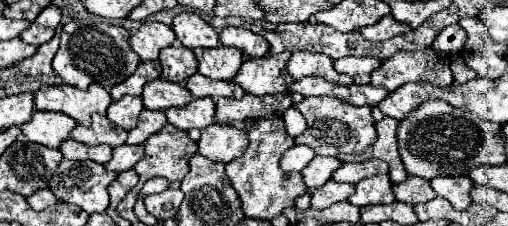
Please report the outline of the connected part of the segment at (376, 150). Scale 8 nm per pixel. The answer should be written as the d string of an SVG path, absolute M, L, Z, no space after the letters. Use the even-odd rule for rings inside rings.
M385 117L375 123L377 129L377 141L373 147L369 147L363 155L341 155L337 157L341 163L353 163L353 161L367 161L367 159L381 159L389 165L391 169L391 181L393 183L403 183L407 181L407 171L401 163L399 151L397 151L397 127L399 121Z

